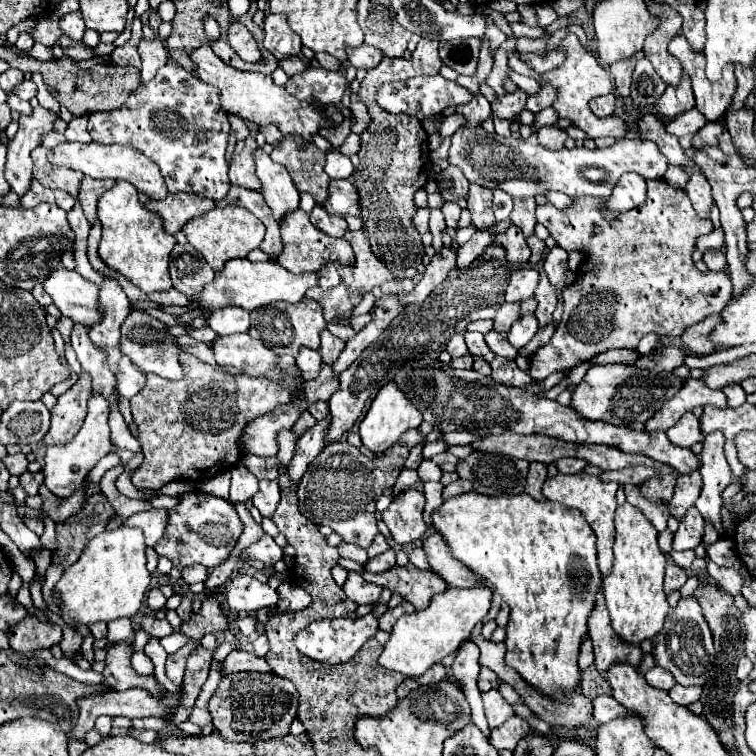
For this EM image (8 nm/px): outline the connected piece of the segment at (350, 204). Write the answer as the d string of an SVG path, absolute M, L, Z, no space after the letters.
M335 179L329 183L329 199L323 205L333 215L353 215L359 217L361 203L359 203L359 191L349 179Z

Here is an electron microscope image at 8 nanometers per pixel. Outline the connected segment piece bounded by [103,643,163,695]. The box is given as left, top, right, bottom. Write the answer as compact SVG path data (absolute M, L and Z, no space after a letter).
M125 643L109 645L105 659L105 683L117 691L125 691L131 687L143 687L153 695L163 695L163 689L157 685L153 675L137 675L131 667L131 647Z

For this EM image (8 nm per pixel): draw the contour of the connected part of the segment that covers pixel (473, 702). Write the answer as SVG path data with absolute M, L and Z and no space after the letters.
M465 641L461 649L457 651L457 657L453 661L453 677L461 685L469 705L471 705L471 717L473 723L481 729L481 733L489 739L491 729L487 725L485 713L483 713L483 701L481 701L481 691L477 689L477 675L479 675L479 647L473 641Z

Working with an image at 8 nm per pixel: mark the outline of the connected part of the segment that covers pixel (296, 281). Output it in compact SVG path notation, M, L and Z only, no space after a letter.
M231 259L227 265L215 273L215 279L211 285L207 285L197 297L191 301L199 299L199 307L209 307L211 311L217 307L225 305L239 305L247 311L273 303L273 301L287 301L287 303L299 303L305 297L305 291L319 285L319 273L303 273L303 275L293 275L291 271L283 269L281 265L267 261L267 263L251 263L249 259Z

